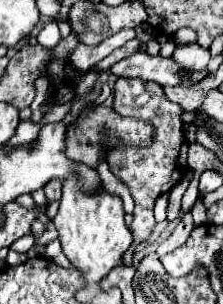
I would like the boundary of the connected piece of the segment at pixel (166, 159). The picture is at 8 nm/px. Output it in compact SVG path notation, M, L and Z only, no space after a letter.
M117 78L115 88L113 88L115 100L113 100L113 110L119 112L121 116L129 118L139 118L145 122L151 122L155 126L155 140L147 148L123 148L119 146L117 150L109 152L109 168L111 172L121 178L135 200L135 210L133 210L133 222L129 224L129 230L133 234L133 244L131 250L135 250L139 244L143 244L153 226L153 204L155 198L167 190L171 190L187 172L187 140L181 130L181 118L179 114L183 112L179 104L173 104L165 98L163 88L155 82L143 82L141 78Z

